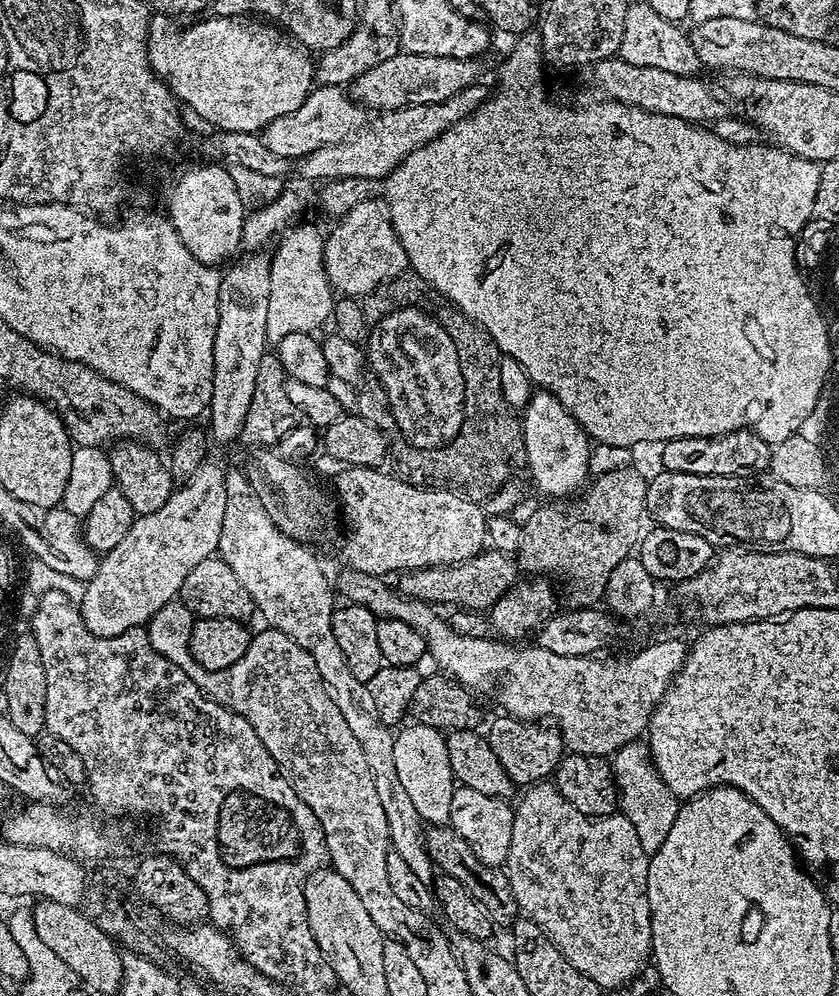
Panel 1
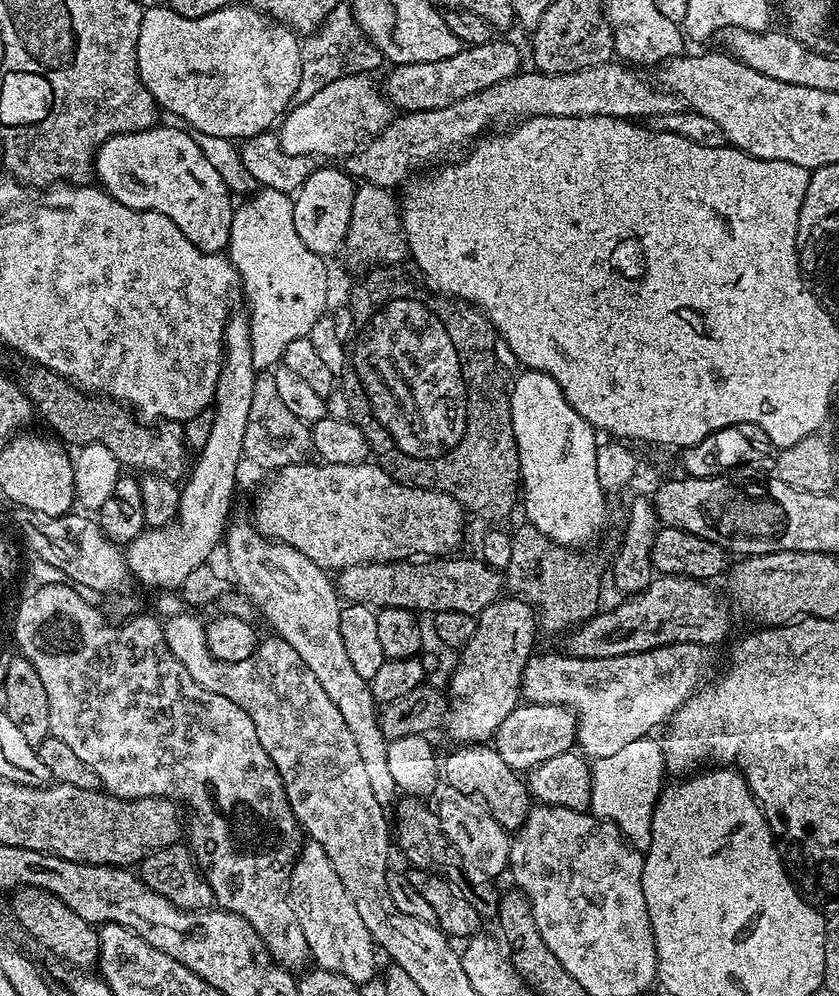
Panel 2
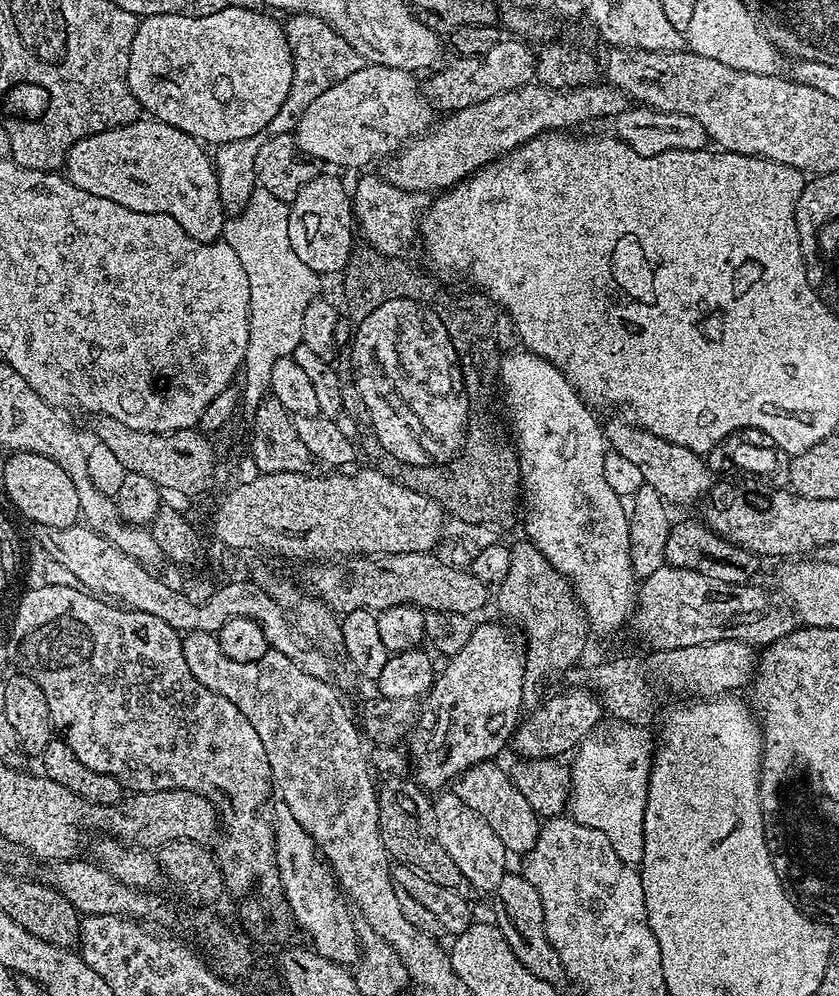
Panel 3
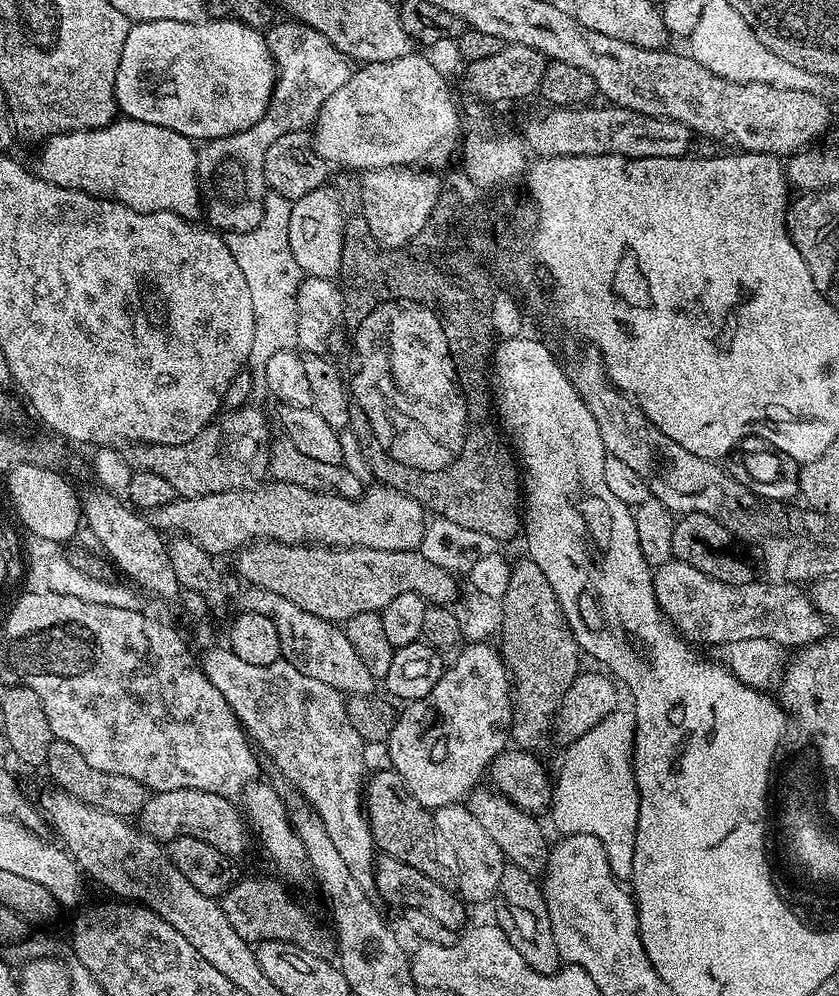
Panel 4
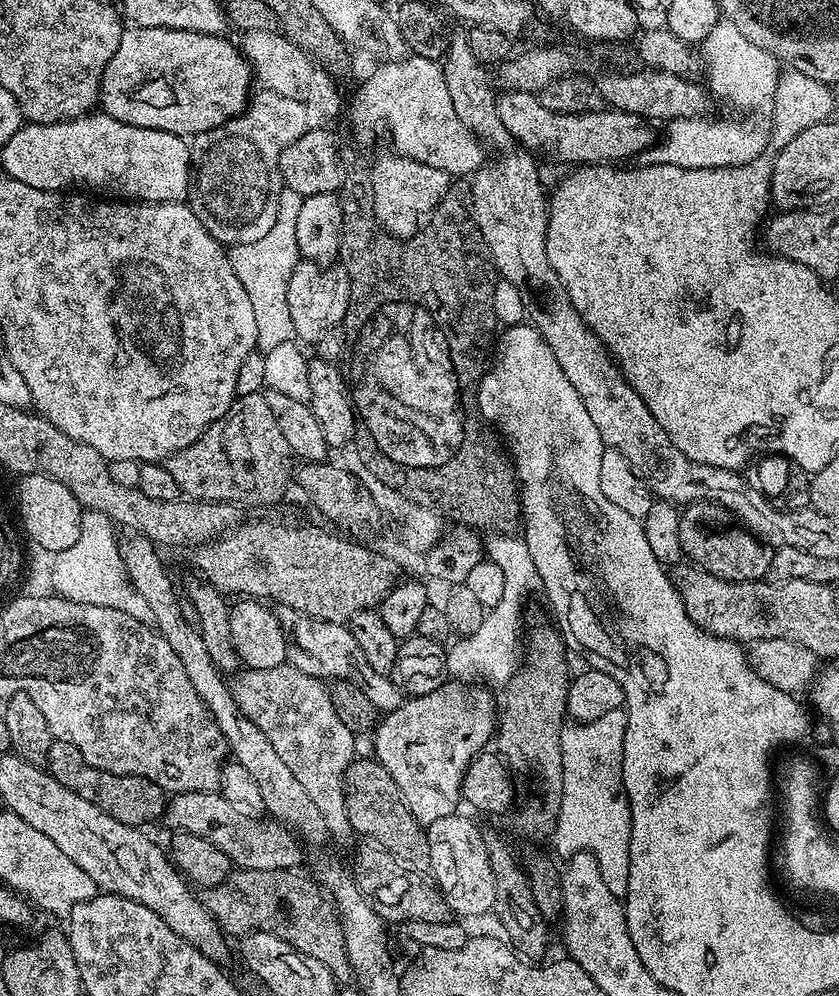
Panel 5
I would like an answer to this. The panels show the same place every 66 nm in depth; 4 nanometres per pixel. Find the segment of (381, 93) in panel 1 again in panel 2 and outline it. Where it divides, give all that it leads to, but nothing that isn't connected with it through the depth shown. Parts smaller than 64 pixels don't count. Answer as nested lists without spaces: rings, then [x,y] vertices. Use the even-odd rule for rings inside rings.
[[[493,38],[488,44],[465,47],[458,54],[438,62],[395,65],[384,84],[382,80],[382,91],[395,109],[404,112],[438,110],[442,106],[454,106],[454,102],[462,102],[462,98],[470,98],[470,94],[478,94],[478,90],[510,79],[521,68],[519,50],[508,40]]]

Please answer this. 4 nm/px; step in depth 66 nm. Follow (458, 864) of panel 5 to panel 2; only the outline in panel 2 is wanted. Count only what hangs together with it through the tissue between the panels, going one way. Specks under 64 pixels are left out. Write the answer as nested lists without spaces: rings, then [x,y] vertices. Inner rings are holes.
[[[445,787],[439,793],[440,801],[434,804],[436,816],[442,822],[442,830],[446,838],[462,854],[464,863],[470,865],[489,878],[505,875],[508,868],[508,859],[512,849],[509,829],[503,828],[490,814],[485,804],[480,803],[475,796],[467,796],[458,790]]]

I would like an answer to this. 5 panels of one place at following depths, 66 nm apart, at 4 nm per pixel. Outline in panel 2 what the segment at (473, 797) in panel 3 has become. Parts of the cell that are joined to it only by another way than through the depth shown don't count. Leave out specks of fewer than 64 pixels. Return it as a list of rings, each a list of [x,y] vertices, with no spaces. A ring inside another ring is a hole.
[[[488,742],[456,746],[445,760],[443,757],[442,776],[448,779],[447,787],[467,796],[475,796],[488,807],[492,817],[509,830],[519,830],[524,825],[528,810],[534,804],[521,773],[506,766],[506,762],[502,762],[502,754],[498,754],[495,746]]]

